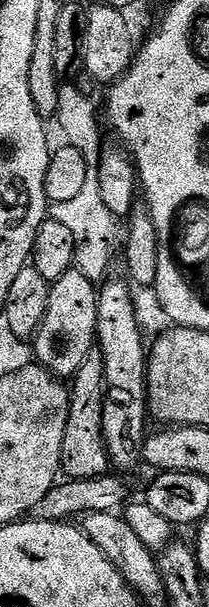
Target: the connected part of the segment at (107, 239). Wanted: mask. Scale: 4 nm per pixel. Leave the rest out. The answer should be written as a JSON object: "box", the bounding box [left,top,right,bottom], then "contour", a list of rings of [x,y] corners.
{"box":[49,84,121,284],"contour":[[[63,84],[59,88],[54,121],[59,122],[59,130],[63,133],[62,141],[66,145],[77,148],[77,152],[81,152],[81,156],[85,156],[87,171],[85,172],[85,185],[82,186],[81,193],[74,200],[50,203],[49,217],[65,224],[65,228],[69,228],[69,233],[73,236],[74,269],[89,276],[91,282],[99,284],[112,273],[111,261],[117,258],[117,243],[121,238],[120,227],[119,230],[115,227],[117,225],[116,216],[113,212],[109,212],[105,200],[101,197],[101,183],[97,180],[101,152],[105,145],[105,140],[102,140],[103,136],[99,132],[101,114],[100,111],[99,114],[95,111],[95,102],[85,91],[78,90],[75,86]]]}

